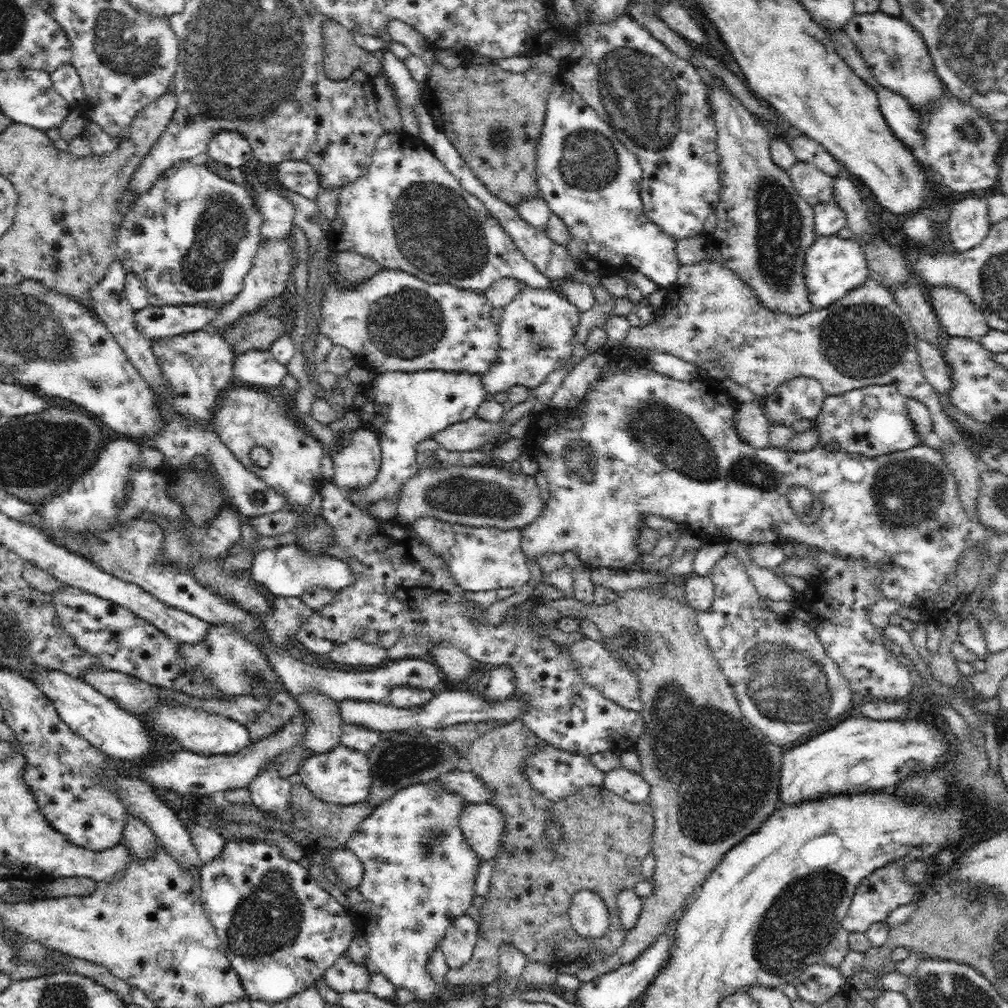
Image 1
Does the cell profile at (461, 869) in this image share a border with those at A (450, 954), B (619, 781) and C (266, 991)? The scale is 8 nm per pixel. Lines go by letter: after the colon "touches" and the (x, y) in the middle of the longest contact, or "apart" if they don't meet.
A: touches (449, 926)
B: apart
C: touches (352, 920)

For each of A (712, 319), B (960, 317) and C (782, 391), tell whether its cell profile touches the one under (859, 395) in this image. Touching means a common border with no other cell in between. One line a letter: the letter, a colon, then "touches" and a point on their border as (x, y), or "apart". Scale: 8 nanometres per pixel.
A: touches (869, 385)
B: apart
C: touches (821, 408)

